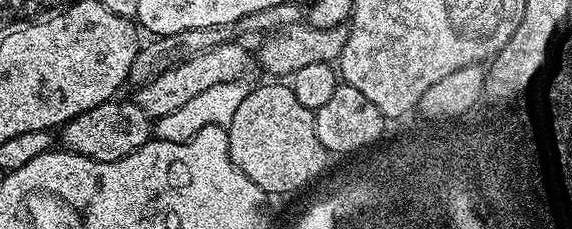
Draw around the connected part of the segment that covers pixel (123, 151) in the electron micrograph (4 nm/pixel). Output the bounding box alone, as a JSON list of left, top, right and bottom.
[59,101,151,162]

